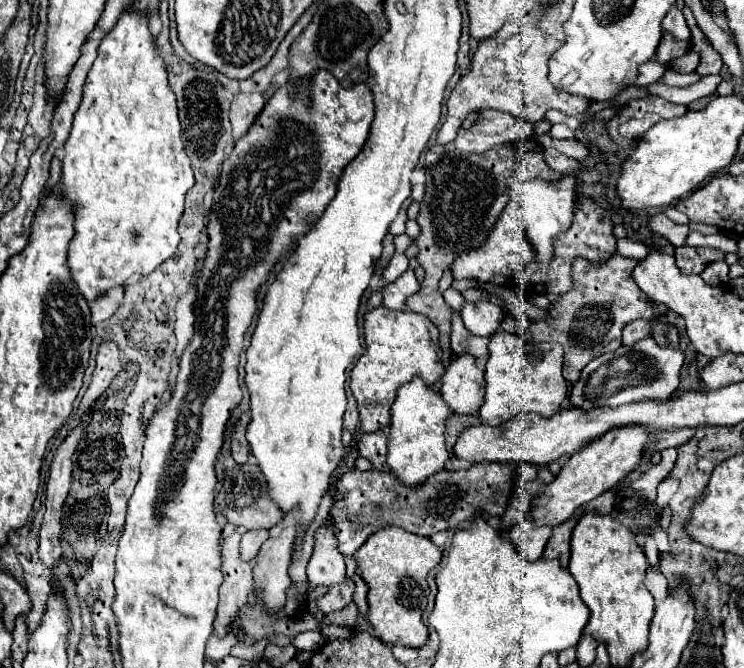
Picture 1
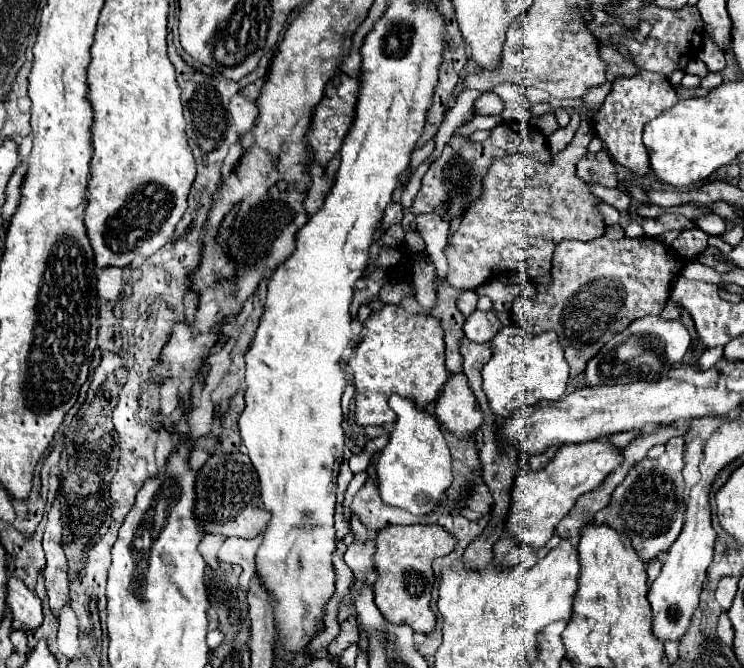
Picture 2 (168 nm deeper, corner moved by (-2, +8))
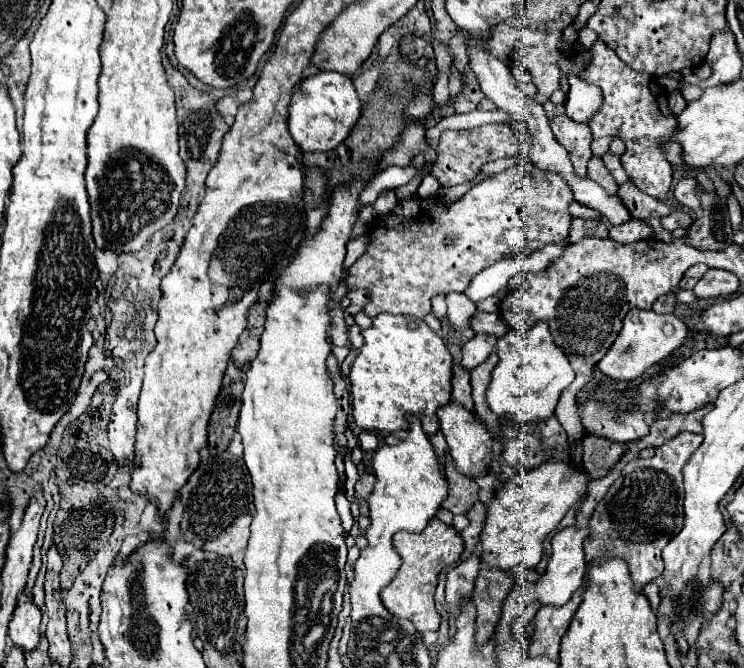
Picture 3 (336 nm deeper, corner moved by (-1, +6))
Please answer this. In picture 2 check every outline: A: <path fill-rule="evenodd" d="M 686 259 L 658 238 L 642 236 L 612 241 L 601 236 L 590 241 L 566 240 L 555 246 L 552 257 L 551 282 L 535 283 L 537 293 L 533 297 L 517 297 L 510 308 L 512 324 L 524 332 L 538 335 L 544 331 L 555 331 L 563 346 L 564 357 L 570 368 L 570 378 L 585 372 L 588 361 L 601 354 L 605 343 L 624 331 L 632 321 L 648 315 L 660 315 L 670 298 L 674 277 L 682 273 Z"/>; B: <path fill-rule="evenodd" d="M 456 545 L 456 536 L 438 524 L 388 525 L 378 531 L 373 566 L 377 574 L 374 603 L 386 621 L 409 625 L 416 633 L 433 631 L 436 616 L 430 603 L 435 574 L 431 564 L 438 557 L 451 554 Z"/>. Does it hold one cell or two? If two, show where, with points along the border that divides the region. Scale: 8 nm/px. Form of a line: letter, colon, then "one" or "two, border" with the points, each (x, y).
A: one
B: one

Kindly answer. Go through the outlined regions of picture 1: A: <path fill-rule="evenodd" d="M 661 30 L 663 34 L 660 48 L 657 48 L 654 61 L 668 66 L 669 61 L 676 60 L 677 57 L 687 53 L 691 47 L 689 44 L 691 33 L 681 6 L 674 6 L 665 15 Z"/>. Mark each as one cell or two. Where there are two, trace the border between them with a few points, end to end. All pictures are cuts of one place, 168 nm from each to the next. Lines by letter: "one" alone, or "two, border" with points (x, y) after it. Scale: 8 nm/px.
A: two, border (663, 33), (667, 33), (679, 42), (688, 43)

